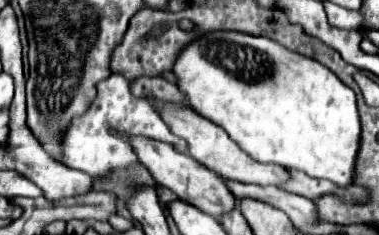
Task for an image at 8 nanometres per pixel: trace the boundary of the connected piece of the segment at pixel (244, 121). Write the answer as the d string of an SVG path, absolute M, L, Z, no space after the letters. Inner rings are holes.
M213 31L213 35L207 33L191 41L187 49L181 49L173 73L177 77L177 87L187 97L191 109L223 127L253 159L277 163L287 169L295 167L311 177L329 179L339 187L351 185L361 133L355 93L319 61L289 51L269 37Z

